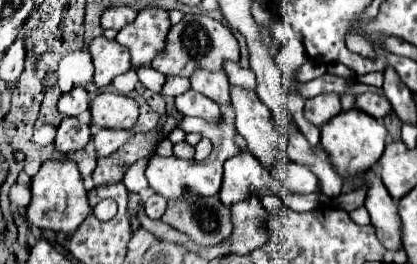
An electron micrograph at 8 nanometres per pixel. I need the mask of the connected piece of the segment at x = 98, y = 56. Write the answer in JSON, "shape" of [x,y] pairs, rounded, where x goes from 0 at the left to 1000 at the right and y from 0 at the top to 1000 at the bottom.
{"shape":[[[237,136],[213,167],[213,189],[228,242],[223,311],[233,333],[266,318],[276,288],[314,265],[309,182],[290,174],[281,152],[257,152],[252,136]]]}

